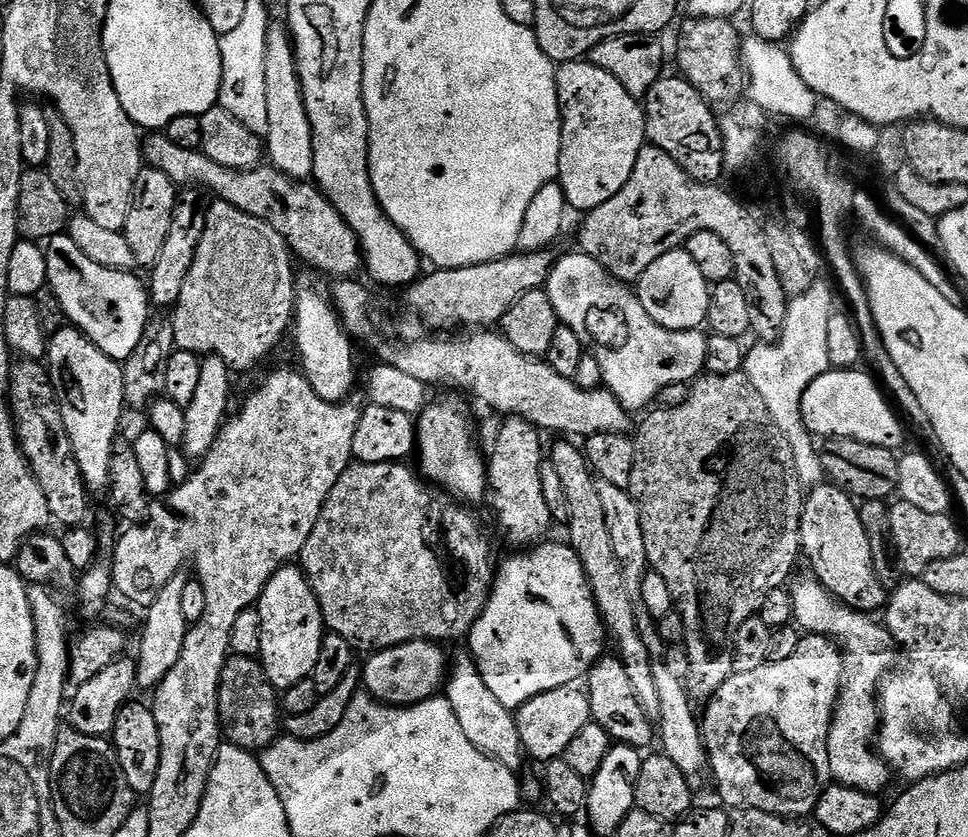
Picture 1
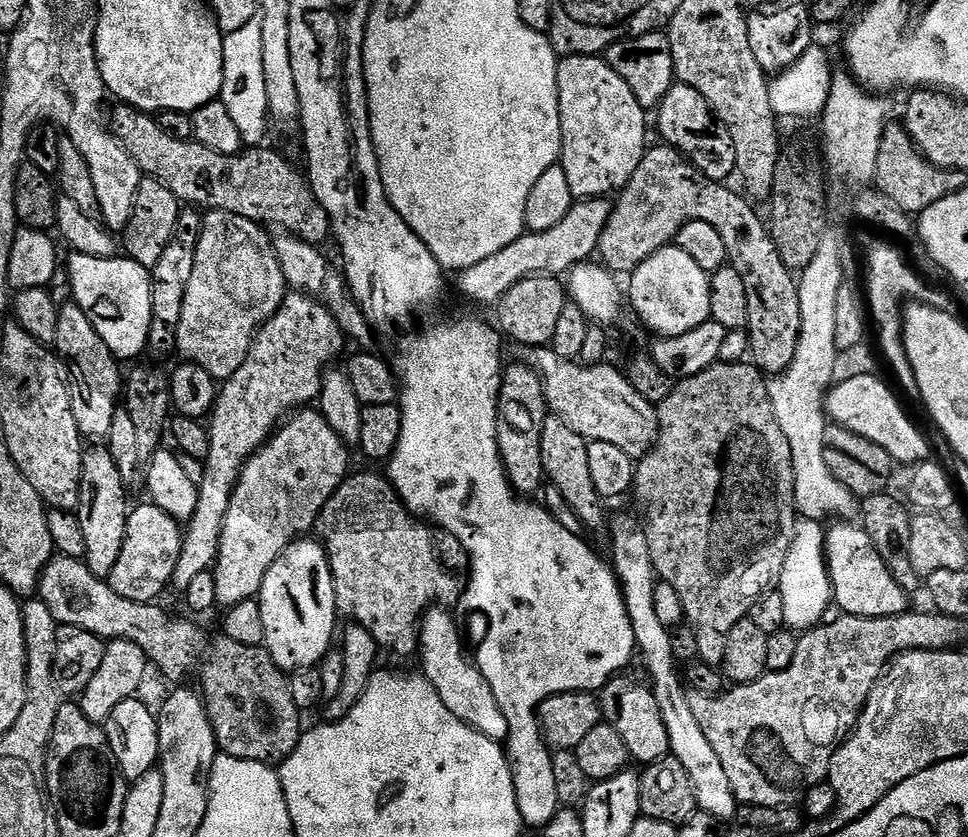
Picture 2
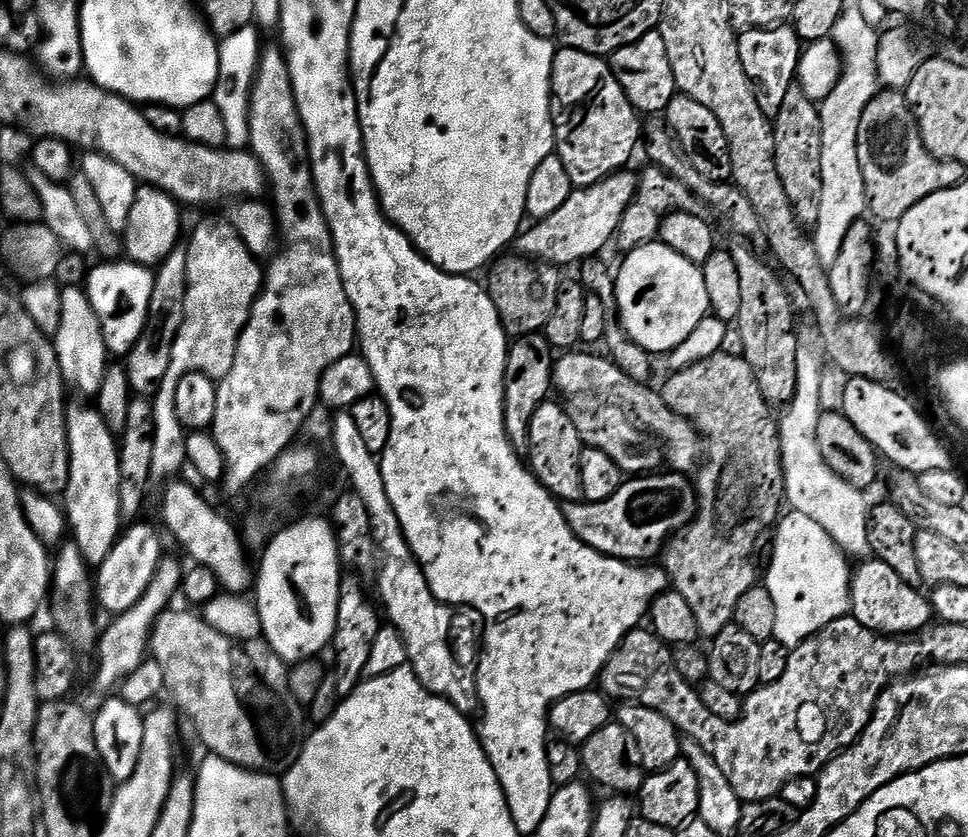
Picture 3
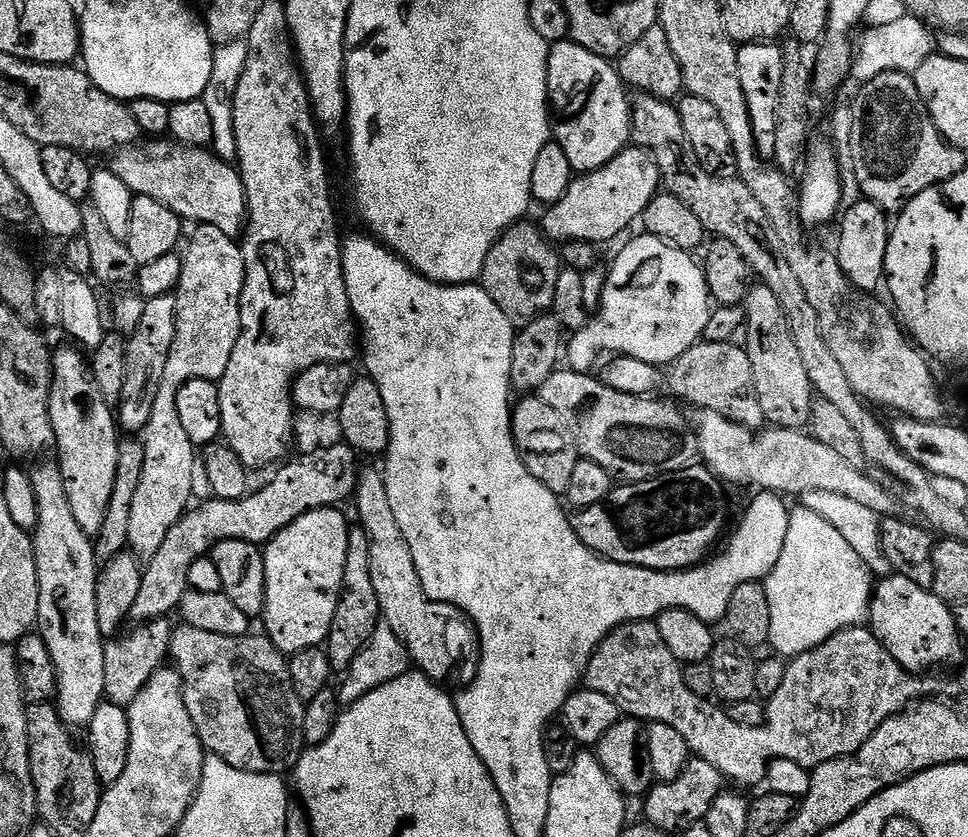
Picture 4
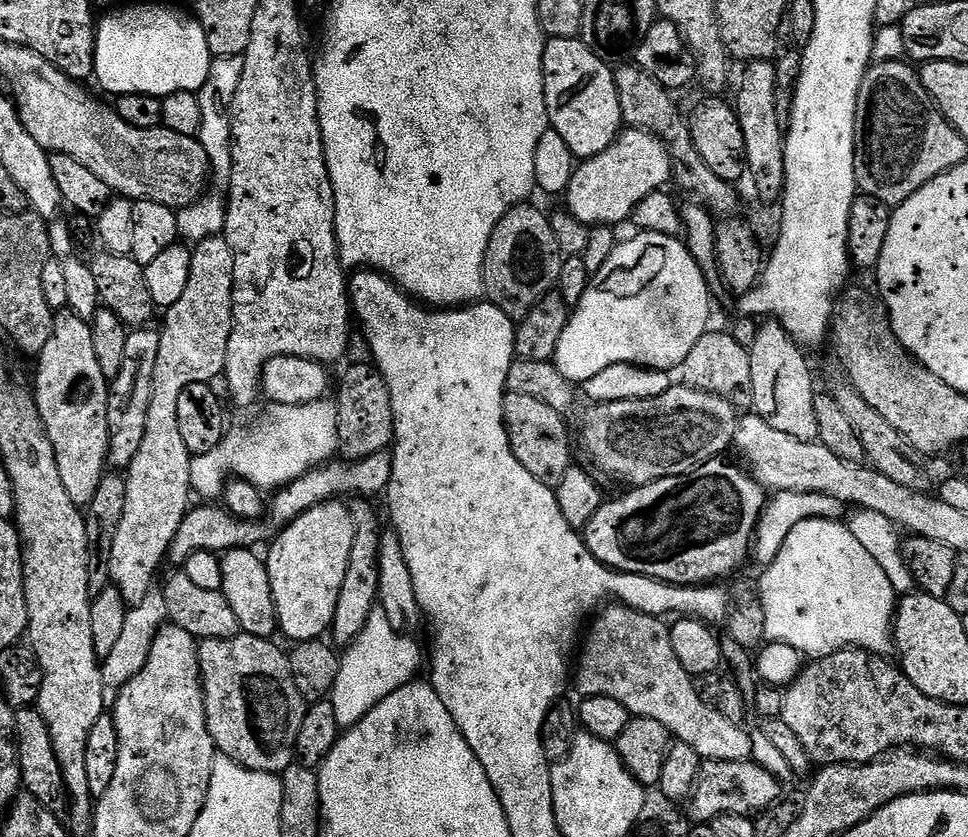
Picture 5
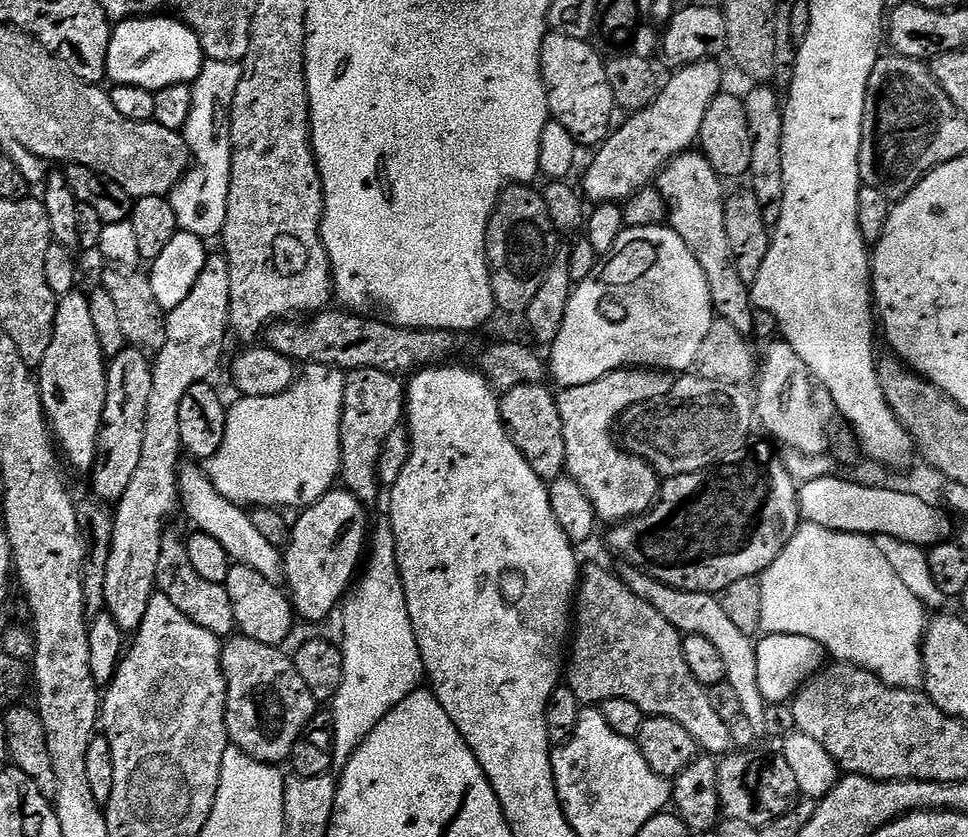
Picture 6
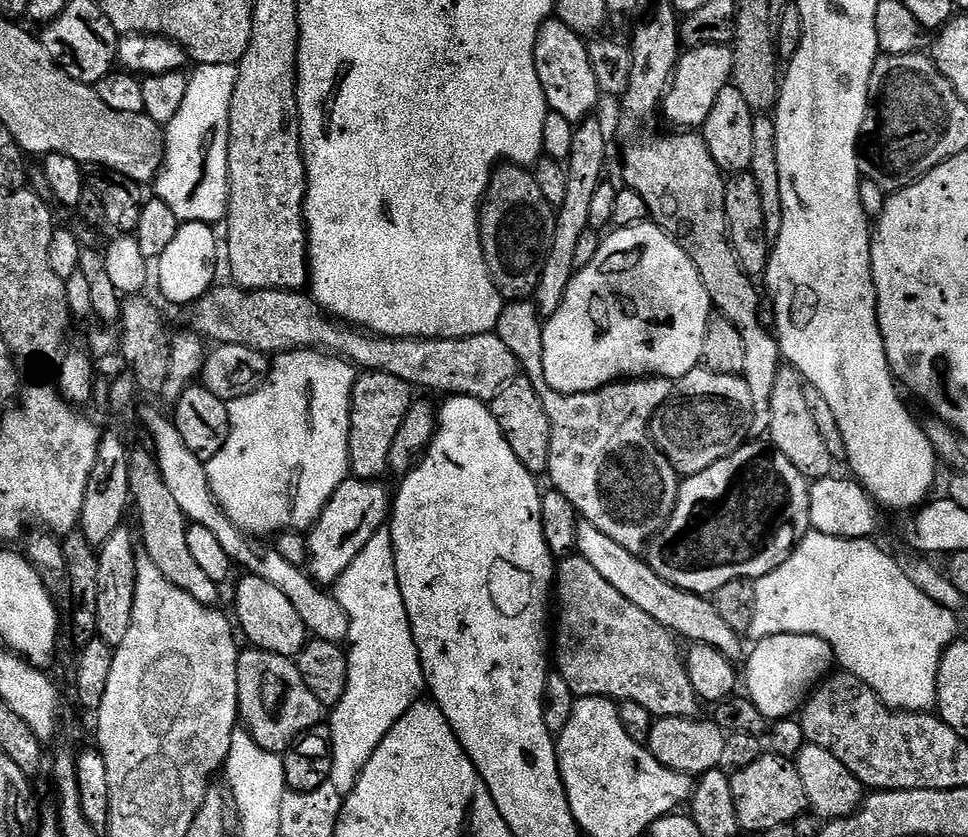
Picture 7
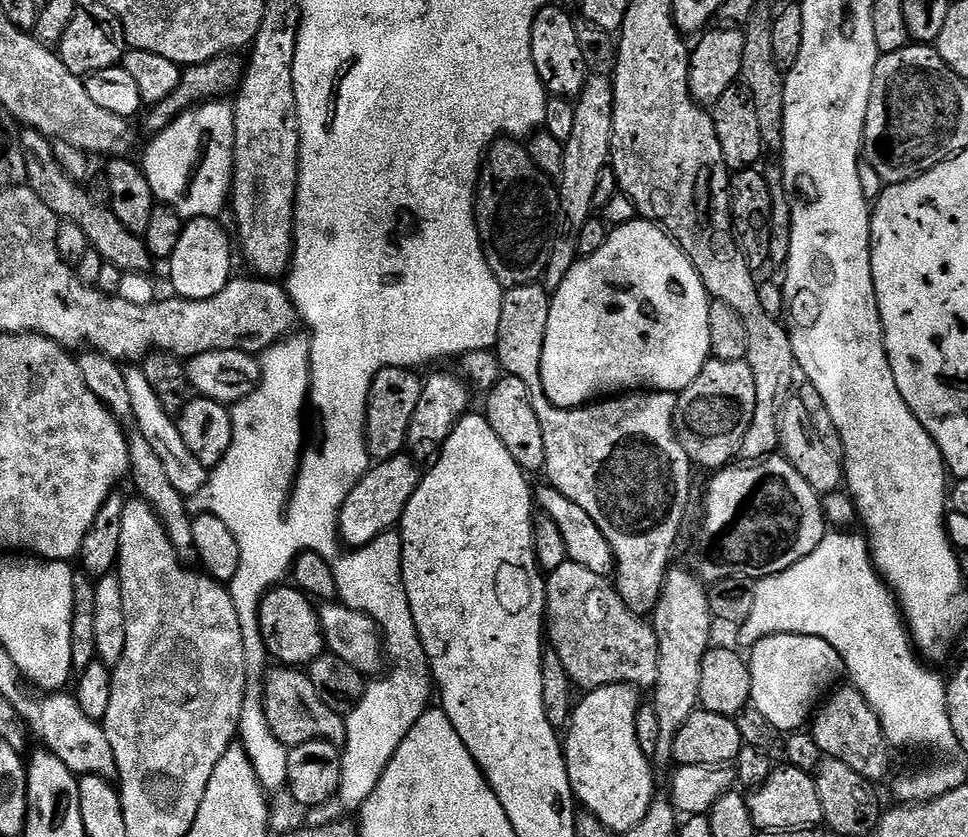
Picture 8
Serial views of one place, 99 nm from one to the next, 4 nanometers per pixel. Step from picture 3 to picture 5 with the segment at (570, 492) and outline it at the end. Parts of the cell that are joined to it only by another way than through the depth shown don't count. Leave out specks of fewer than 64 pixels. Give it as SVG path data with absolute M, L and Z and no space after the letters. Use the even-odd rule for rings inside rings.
M508 392L504 397L504 425L510 438L510 450L514 450L514 458L518 458L518 462L522 462L522 466L526 466L526 470L530 470L534 478L538 478L538 482L553 490L558 486L558 482L562 482L566 470L574 464L572 440L568 437L568 424L564 419L558 410L554 410L554 406L546 406L546 402L538 398L529 398L526 394L513 392Z

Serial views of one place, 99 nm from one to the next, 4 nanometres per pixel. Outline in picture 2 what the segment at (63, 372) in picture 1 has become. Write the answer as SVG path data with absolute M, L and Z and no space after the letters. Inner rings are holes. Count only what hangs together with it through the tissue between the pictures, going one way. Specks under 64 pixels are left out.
M68 302L68 305L64 304L59 309L54 339L56 339L55 351L64 360L68 359L72 363L73 370L76 371L77 396L76 398L74 396L72 412L76 416L81 435L84 438L104 435L107 437L113 431L112 419L122 396L121 365L112 351L102 342L95 326L89 322L86 314L75 302Z

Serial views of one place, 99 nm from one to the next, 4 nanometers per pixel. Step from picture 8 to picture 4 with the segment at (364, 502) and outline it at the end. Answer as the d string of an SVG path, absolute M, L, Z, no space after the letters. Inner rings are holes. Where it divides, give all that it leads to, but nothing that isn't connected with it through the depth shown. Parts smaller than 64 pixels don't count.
M336 506L310 510L310 514L302 514L302 518L290 522L290 526L283 528L264 548L266 606L262 617L263 631L280 652L291 654L307 648L318 648L328 639L334 614L338 610L340 587L344 584L348 549L350 521L340 511Z

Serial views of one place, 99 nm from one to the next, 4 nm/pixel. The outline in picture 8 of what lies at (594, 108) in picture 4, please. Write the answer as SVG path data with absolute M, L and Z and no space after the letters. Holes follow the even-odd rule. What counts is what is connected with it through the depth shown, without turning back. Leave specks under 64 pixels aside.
M549 6L540 11L534 18L534 26L530 34L530 50L534 70L538 70L538 78L542 78L544 88L556 98L575 98L579 96L584 84L588 81L590 69L584 61L582 46L578 46L577 21L564 8Z

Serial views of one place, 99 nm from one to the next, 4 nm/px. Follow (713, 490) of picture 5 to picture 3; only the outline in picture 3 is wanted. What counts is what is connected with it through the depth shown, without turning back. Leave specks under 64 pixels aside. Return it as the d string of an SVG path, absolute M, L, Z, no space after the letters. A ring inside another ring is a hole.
M644 474L639 478L625 479L620 489L605 500L565 503L562 511L566 522L572 528L572 533L586 546L598 550L604 556L613 556L616 560L648 562L651 556L659 557L669 539L677 532L684 531L690 523L688 498L690 500L693 497L694 486L689 477L684 474L656 475L660 474Z

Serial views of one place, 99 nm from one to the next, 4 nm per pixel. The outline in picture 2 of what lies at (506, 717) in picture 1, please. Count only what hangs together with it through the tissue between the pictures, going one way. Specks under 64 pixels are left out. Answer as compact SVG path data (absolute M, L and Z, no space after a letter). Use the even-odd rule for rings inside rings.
M433 606L424 614L420 622L418 637L418 657L422 675L438 690L438 698L446 702L446 708L454 713L463 724L468 724L475 732L497 742L508 738L506 717L495 701L494 693L476 664L464 653L464 640L460 637L457 617L440 606Z

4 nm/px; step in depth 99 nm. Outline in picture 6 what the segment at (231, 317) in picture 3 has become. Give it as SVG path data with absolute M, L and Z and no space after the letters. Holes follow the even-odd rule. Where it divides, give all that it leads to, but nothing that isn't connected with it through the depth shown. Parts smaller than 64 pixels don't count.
M223 254L209 255L206 266L202 266L202 274L198 274L198 282L194 282L194 290L182 302L182 306L167 313L166 342L158 349L152 364L153 385L150 391L149 406L146 409L145 437L142 443L142 458L139 459L138 470L126 487L119 503L115 505L112 521L114 534L110 546L110 562L106 562L106 594L104 607L114 618L125 634L135 634L142 626L142 618L146 618L146 606L156 588L155 570L157 569L159 546L166 527L164 523L172 511L177 511L180 491L178 476L182 467L182 445L178 430L178 410L182 406L182 398L186 398L186 390L190 386L207 381L208 376L216 372L220 359L224 356L224 339L230 336L230 266L228 258Z

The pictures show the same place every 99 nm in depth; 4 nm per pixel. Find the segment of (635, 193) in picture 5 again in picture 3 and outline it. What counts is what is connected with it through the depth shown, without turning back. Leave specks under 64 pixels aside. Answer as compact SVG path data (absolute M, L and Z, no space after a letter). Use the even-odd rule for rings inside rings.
M616 170L612 175L592 182L597 184L592 184L589 188L577 187L569 191L566 202L562 202L562 206L558 206L554 214L533 223L529 232L528 229L521 231L520 235L515 237L515 251L529 260L539 260L553 266L576 266L581 260L599 257L600 251L607 244L613 243L622 214L626 214L636 193L637 179L635 171L632 173Z

